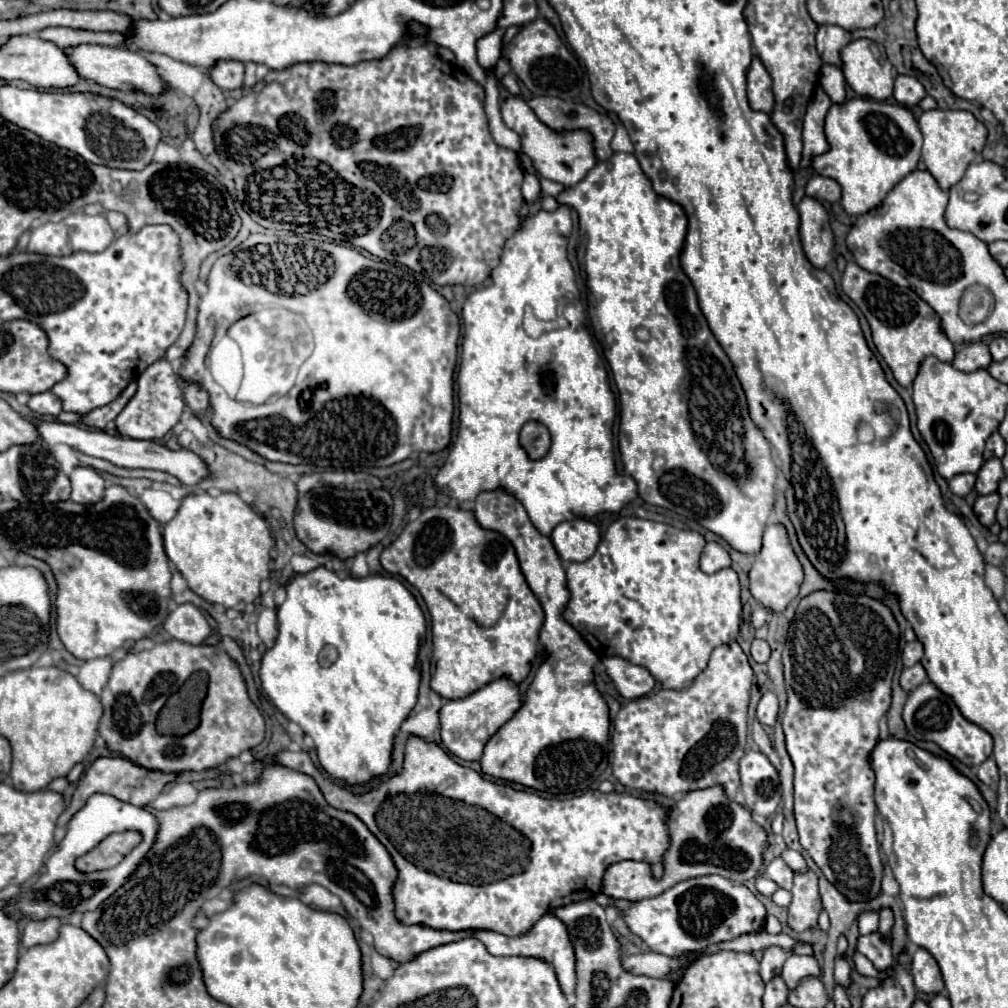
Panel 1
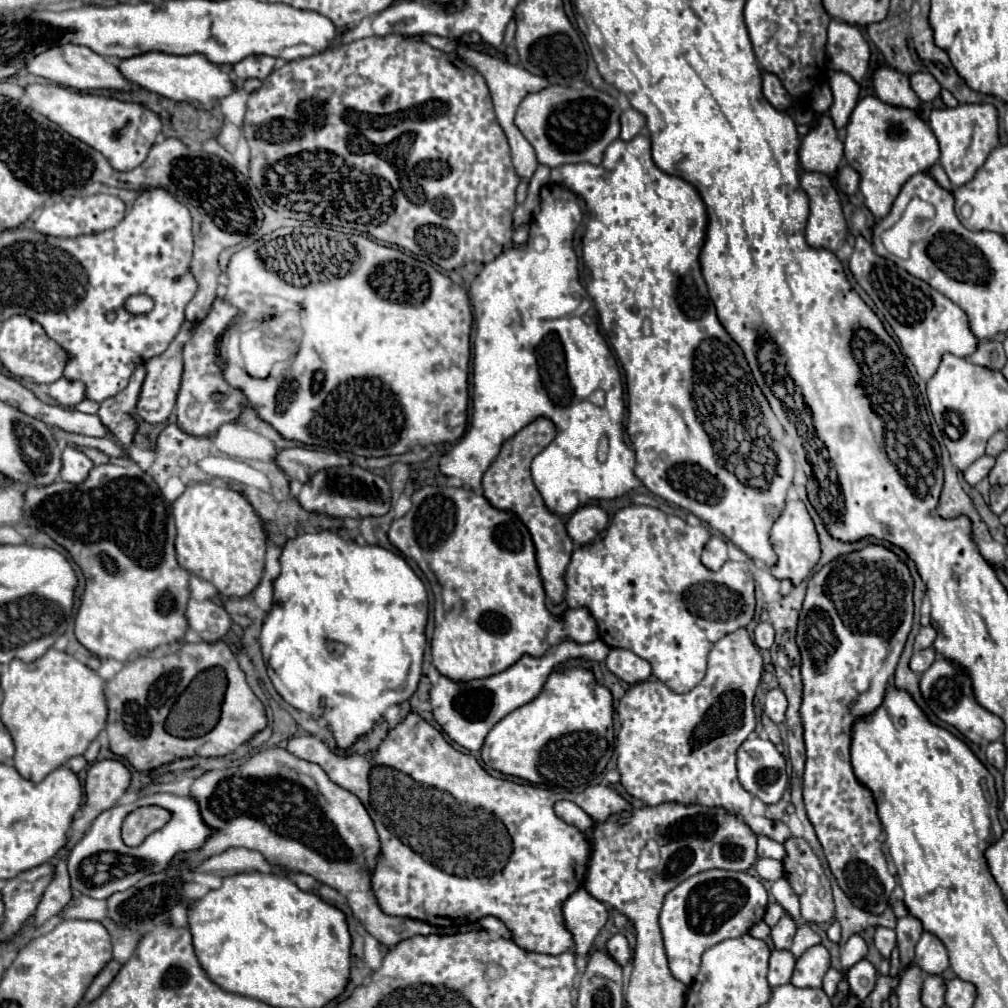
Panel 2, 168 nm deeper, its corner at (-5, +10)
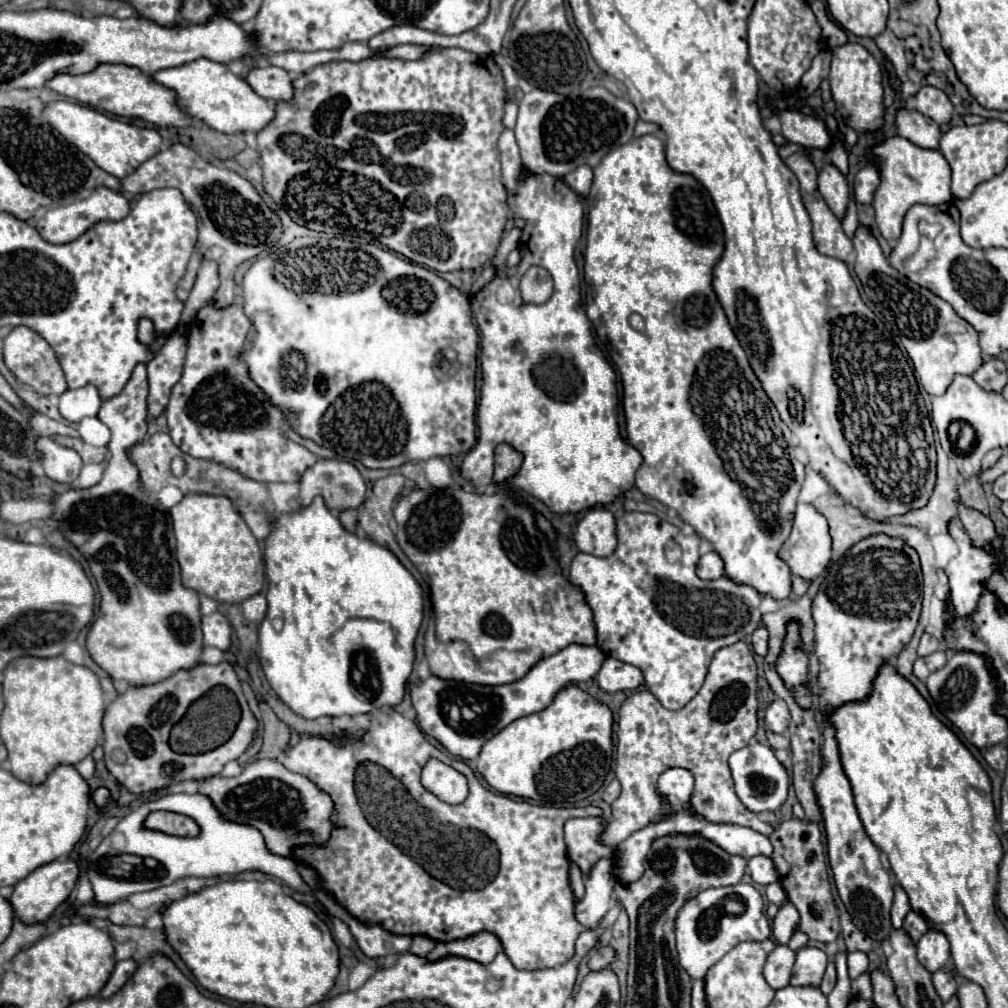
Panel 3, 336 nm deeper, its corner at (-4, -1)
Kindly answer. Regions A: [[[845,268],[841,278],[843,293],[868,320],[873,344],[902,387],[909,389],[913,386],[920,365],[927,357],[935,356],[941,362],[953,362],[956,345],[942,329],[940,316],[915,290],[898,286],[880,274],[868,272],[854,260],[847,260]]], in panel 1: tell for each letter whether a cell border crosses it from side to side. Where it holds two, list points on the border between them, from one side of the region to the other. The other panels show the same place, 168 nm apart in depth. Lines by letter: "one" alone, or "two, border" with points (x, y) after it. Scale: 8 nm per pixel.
A: one

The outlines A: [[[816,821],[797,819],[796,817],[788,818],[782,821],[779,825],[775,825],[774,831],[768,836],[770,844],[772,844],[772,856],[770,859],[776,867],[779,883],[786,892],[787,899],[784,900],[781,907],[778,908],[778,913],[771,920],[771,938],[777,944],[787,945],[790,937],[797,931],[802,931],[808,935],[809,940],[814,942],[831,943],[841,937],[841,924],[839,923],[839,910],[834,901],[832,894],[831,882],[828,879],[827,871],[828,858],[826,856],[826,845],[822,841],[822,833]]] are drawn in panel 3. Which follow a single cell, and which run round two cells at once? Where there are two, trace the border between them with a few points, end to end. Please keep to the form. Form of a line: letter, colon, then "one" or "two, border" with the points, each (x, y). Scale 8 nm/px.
A: two, border (787, 897), (797, 910), (799, 916), (798, 929)

